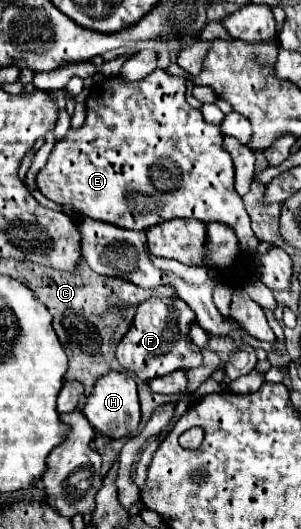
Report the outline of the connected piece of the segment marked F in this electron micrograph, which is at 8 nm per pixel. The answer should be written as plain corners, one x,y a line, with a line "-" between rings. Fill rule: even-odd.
150,298
138,306
138,312
134,316
134,322
126,336
116,346
116,360
120,366
132,374
136,374
140,380
148,382
156,376
170,374
174,370
194,368
202,364
202,356
196,344
192,344
188,336
188,324
194,322
194,312
190,306
174,298

